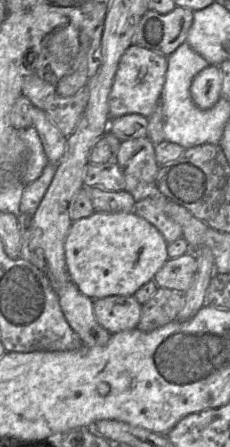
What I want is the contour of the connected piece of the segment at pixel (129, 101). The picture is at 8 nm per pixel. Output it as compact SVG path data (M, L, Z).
M132 44L122 55L109 94L110 119L128 114L149 118L160 104L168 66L167 56Z

